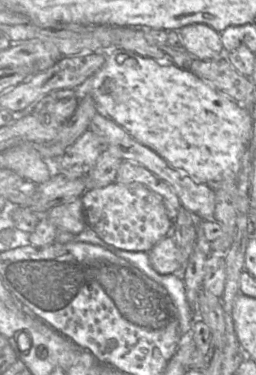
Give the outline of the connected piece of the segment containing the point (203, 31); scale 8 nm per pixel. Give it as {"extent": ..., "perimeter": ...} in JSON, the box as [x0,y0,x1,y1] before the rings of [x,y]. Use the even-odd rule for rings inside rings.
{"extent":[176,24,228,60],"perimeter":[[[189,24],[176,31],[183,48],[195,59],[213,60],[226,57],[228,53],[223,47],[220,33],[206,24]]]}

